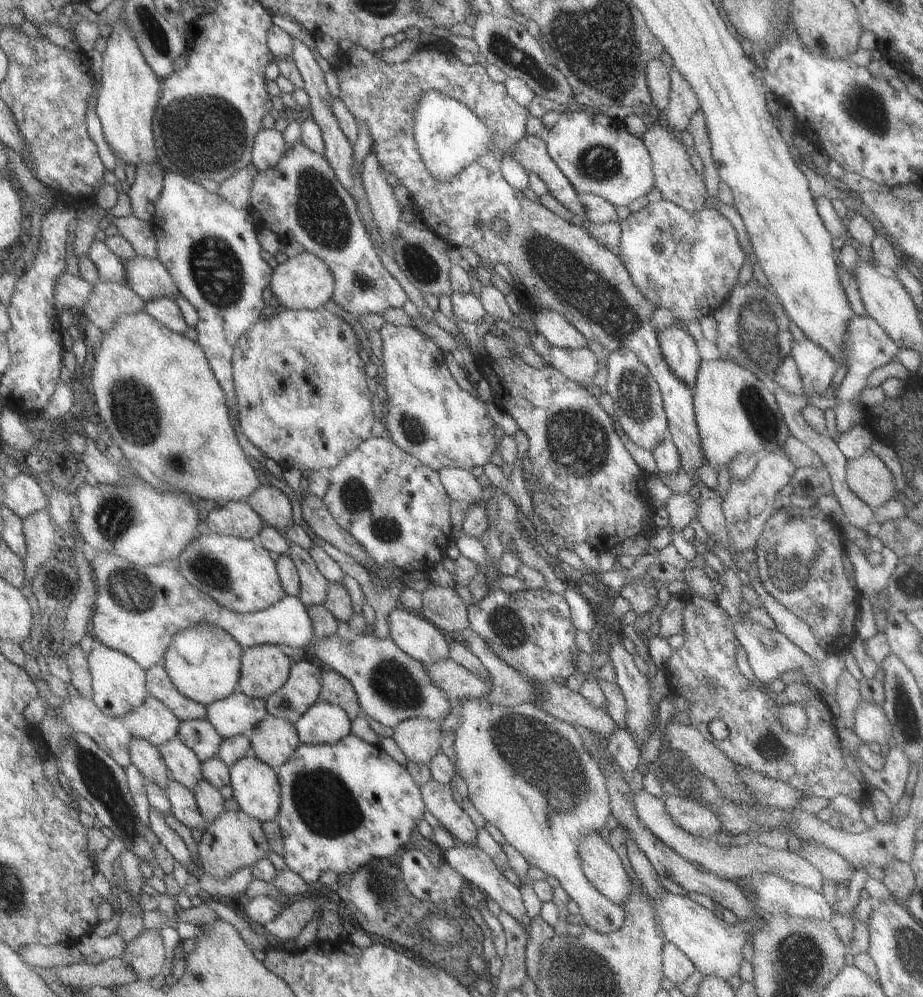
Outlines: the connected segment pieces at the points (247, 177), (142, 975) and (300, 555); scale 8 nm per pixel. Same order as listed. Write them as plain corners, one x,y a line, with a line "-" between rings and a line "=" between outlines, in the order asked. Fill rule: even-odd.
252,165
237,170
229,179
219,184
219,196
238,210
249,208
250,187
256,172
=
144,929
126,945
121,959
134,969
141,981
149,981
162,973
166,951
160,930
=
291,543
287,555
294,561
301,584
297,597
304,607
322,605
327,595
329,580
318,570
310,553
301,546

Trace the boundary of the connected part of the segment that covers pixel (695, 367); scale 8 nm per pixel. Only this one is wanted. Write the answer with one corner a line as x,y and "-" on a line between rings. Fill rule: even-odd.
670,325
658,333
657,339
672,372
692,390
701,365
696,342
684,326

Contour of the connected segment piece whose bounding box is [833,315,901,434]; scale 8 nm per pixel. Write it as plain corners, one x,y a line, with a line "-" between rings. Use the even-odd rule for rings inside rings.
856,315
847,324
845,342
842,346
842,354
848,364
847,375
838,388
837,405
833,408
836,416
836,428
841,432
846,432
854,425
862,425
861,414
856,407
858,395
866,389
868,375
882,365
888,364
897,358
901,348
882,330
882,327
868,315

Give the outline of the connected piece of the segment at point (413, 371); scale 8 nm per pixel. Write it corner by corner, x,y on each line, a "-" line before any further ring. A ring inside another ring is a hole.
384,323
379,332
383,342
383,355
379,363
384,366
384,385
388,394
382,420
386,435
404,452
415,456
422,464
435,471
446,467
470,471
474,466
484,466
490,462
490,456
499,445
494,433
498,426
490,417
486,409
487,404
456,383
444,361
444,352
430,337
414,326

